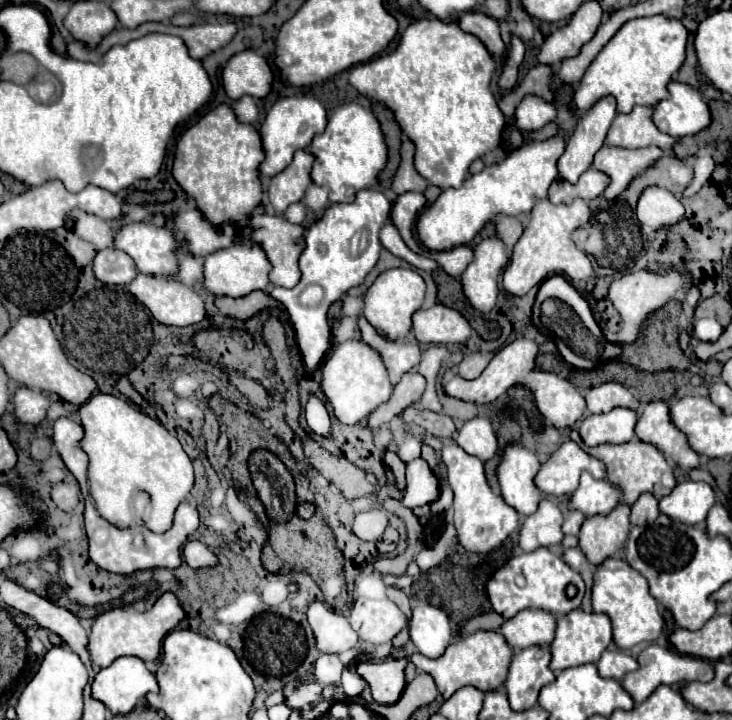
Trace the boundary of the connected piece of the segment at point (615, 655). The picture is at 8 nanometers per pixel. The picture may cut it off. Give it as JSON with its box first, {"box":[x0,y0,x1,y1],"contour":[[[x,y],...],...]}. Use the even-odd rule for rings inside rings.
{"box":[598,649,640,679],"contour":[[[606,649],[598,661],[598,673],[602,677],[622,679],[626,673],[636,671],[640,665],[636,663],[636,657],[624,653],[624,651],[610,651]]]}

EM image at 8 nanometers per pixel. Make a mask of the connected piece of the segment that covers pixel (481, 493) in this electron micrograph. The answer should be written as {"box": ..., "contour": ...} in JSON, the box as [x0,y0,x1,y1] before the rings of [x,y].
{"box":[442,443,520,551],"contour":[[[446,443],[442,449],[442,463],[448,473],[448,483],[454,491],[454,525],[458,531],[458,541],[466,551],[492,551],[494,547],[502,545],[518,527],[520,515],[516,509],[504,503],[502,495],[496,495],[484,473],[484,463],[474,455],[468,455],[460,445]]]}

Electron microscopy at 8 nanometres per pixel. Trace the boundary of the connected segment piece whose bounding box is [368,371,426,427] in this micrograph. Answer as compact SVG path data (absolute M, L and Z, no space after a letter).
M414 371L404 373L400 383L394 385L392 397L386 403L382 403L376 411L370 413L368 425L370 427L380 427L382 423L388 423L392 417L400 415L406 407L420 401L420 397L424 393L424 387L426 387L426 379L420 373L414 373Z

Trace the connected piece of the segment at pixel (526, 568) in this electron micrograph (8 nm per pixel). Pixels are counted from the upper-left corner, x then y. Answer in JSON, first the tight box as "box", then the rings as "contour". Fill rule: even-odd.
{"box":[486,547,584,619],"contour":[[[540,547],[532,553],[524,553],[518,557],[512,557],[502,569],[498,569],[494,573],[494,577],[488,581],[486,591],[488,591],[488,599],[492,609],[502,615],[504,619],[514,617],[518,611],[522,609],[544,609],[550,611],[554,615],[566,615],[568,611],[574,611],[580,607],[582,597],[584,597],[584,581],[580,577],[578,571],[574,571],[572,567],[568,567],[568,563],[564,563],[562,557],[558,557],[556,553],[552,553],[546,547]],[[568,585],[576,585],[578,587],[578,595],[574,599],[570,599],[566,595],[566,587]]]}

